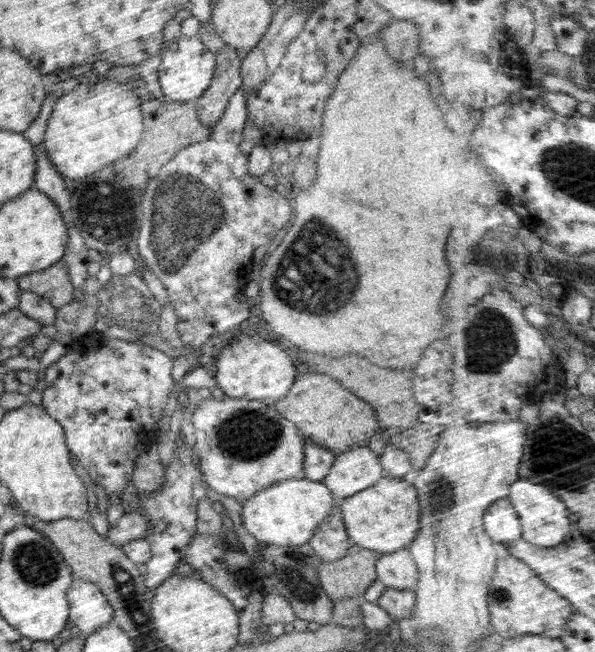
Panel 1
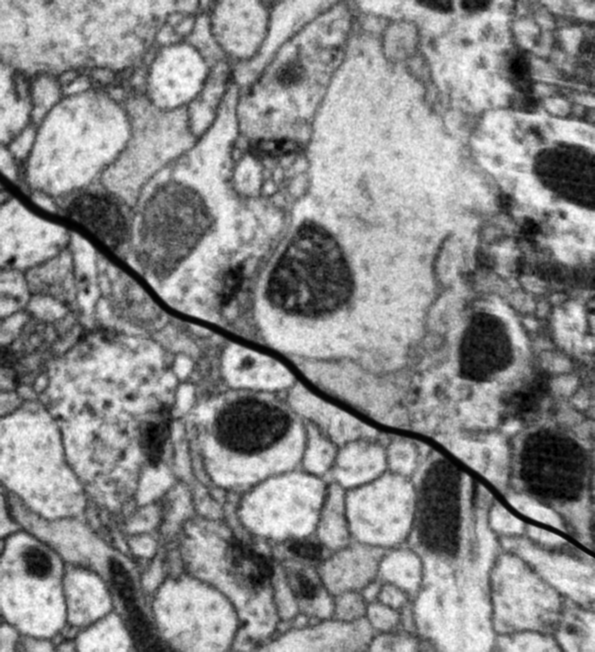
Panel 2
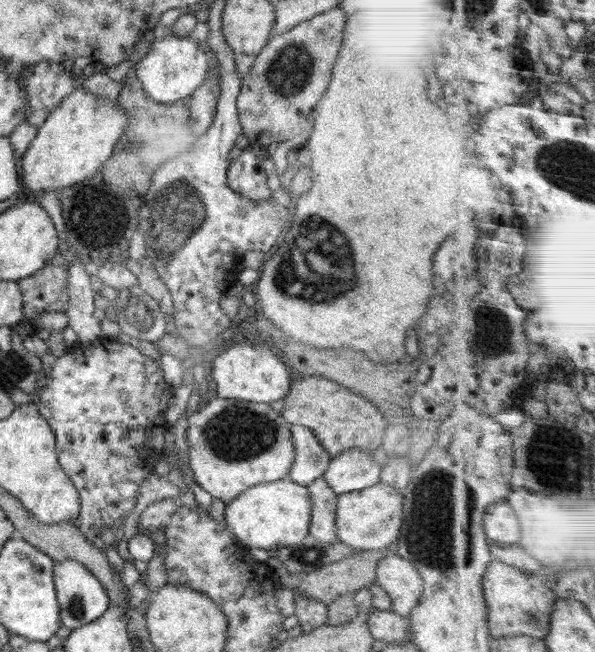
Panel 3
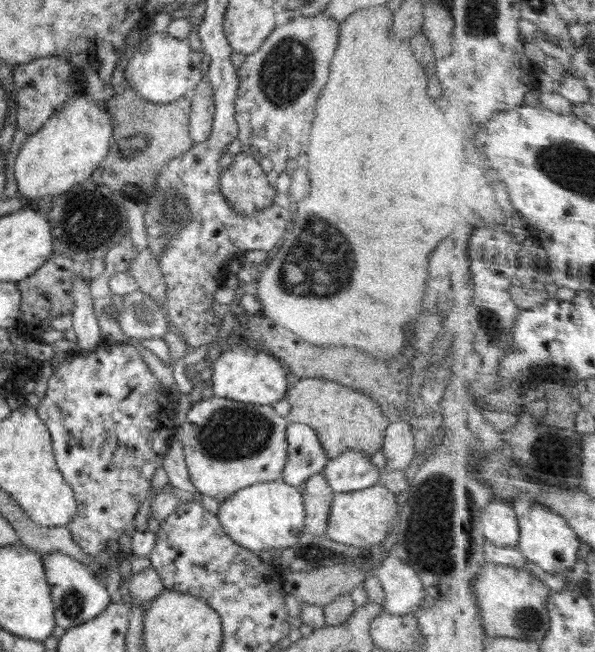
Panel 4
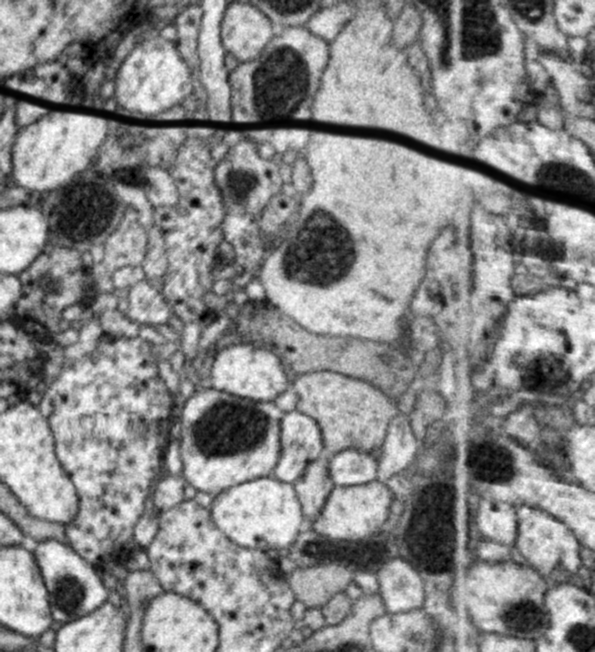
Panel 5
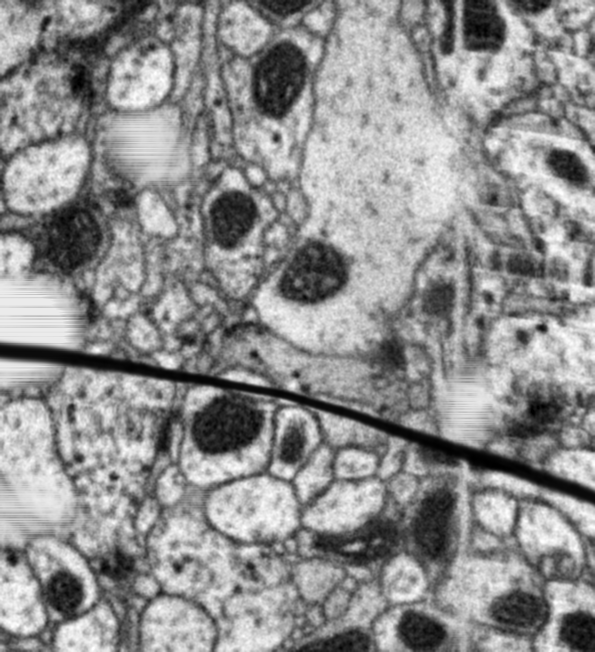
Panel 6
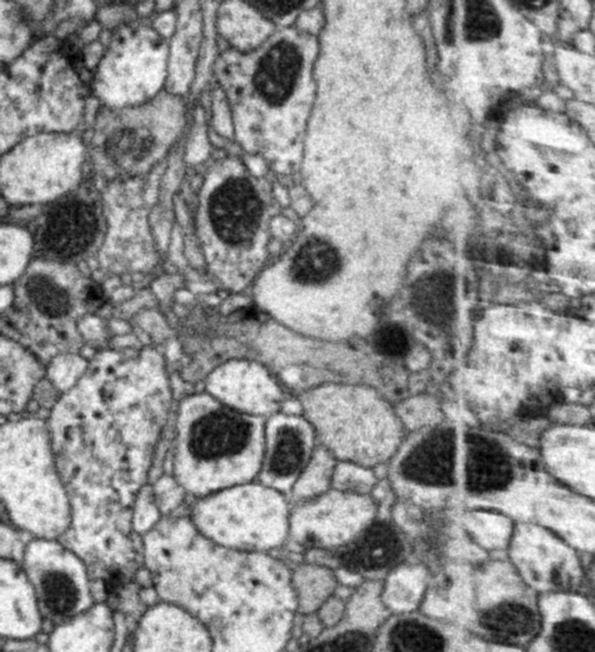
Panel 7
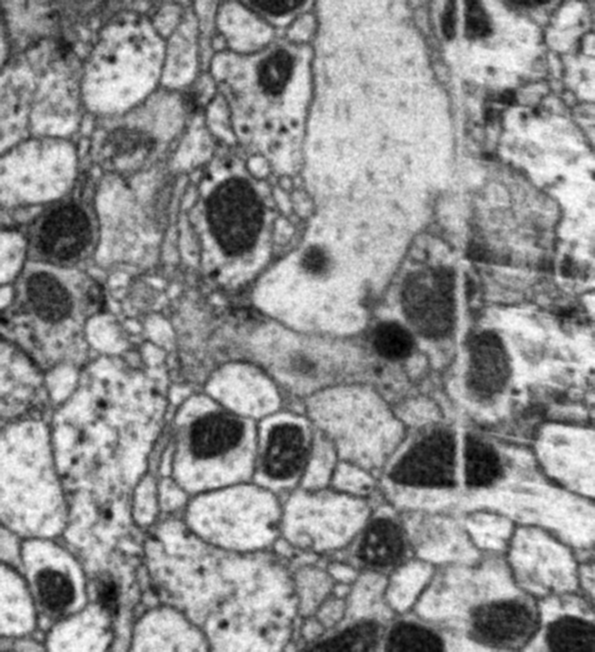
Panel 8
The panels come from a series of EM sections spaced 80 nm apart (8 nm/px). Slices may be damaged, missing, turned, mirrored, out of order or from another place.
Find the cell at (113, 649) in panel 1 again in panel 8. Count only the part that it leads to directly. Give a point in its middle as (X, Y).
(77, 643)

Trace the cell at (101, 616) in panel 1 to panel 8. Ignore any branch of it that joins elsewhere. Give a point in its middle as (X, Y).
(54, 576)

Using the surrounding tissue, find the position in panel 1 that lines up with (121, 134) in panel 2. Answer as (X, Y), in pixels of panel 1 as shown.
(126, 127)

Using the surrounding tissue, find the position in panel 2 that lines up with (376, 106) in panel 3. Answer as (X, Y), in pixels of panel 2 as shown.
(371, 112)

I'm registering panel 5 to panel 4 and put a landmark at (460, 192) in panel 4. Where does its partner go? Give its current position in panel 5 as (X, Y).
(464, 175)

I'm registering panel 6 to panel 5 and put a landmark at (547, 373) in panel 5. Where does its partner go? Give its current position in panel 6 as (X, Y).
(541, 397)

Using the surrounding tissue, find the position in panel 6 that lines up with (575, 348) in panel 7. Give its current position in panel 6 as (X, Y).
(572, 361)

